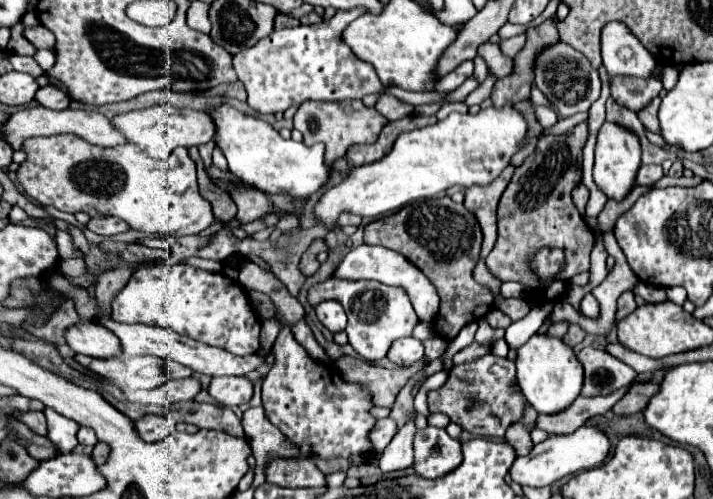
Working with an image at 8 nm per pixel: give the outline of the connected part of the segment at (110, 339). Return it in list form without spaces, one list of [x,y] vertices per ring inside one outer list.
[[[80,321],[66,329],[64,333],[66,343],[82,355],[90,357],[118,357],[120,353],[120,341],[116,341],[116,335],[108,329],[104,329],[98,321]]]

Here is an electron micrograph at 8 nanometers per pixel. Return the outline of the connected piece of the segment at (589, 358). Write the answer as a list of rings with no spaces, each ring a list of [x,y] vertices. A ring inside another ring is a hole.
[[[584,347],[578,353],[578,359],[584,365],[584,389],[582,395],[608,395],[614,389],[620,389],[634,381],[638,375],[632,367],[622,363],[620,359],[612,357],[604,349]]]

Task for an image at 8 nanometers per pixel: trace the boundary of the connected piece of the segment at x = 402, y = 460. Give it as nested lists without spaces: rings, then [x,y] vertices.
[[[406,423],[396,437],[390,441],[390,445],[384,449],[378,467],[384,473],[392,471],[404,471],[412,467],[412,437],[416,433],[414,423]]]

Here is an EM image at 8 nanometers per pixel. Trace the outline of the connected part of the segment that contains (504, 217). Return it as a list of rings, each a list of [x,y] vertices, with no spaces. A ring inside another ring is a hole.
[[[578,123],[566,135],[540,137],[534,155],[526,157],[524,163],[514,169],[512,181],[502,193],[498,205],[498,239],[494,249],[486,257],[486,267],[496,279],[520,281],[526,287],[538,289],[542,281],[532,273],[530,263],[542,247],[556,247],[564,251],[566,263],[558,277],[566,281],[590,269],[594,231],[586,225],[570,197],[572,189],[582,179],[582,149],[588,135],[588,123]]]

